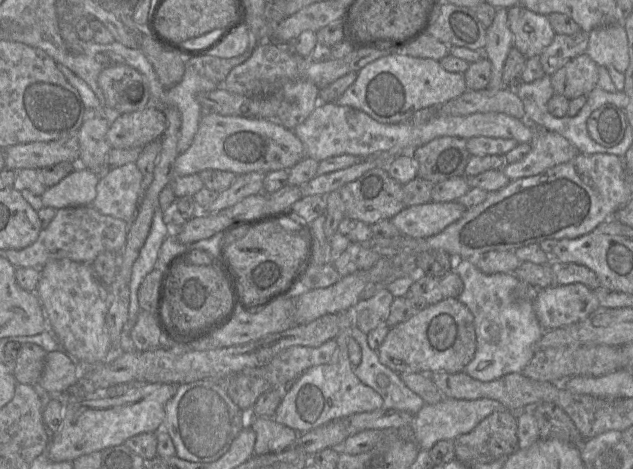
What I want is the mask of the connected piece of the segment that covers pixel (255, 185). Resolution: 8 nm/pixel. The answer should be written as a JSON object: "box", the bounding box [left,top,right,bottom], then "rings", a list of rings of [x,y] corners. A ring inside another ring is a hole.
{"box":[202,171,266,214],"rings":[[[252,171],[237,175],[234,182],[226,190],[218,193],[217,198],[202,211],[208,214],[216,213],[231,207],[242,199],[261,193],[266,173]]]}

